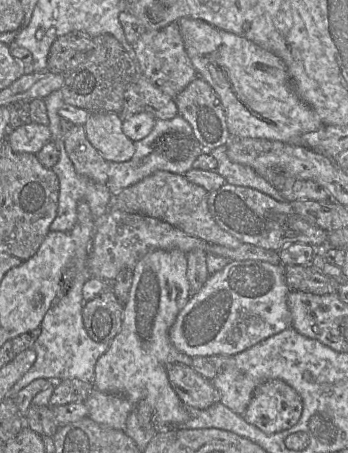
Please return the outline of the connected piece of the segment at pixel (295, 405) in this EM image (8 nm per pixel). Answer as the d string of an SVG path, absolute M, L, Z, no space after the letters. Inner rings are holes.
M274 379L256 388L243 417L266 434L274 434L296 425L301 417L300 395L286 382Z

